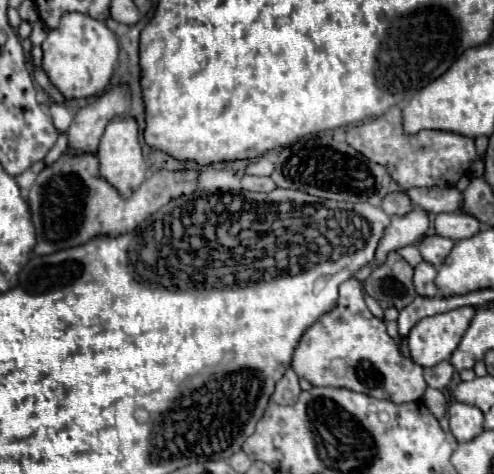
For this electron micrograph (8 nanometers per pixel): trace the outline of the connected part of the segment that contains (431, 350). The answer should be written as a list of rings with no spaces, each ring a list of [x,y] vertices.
[[[460,307],[416,323],[408,333],[412,361],[422,367],[432,367],[440,361],[446,361],[458,347],[474,313],[474,307]]]

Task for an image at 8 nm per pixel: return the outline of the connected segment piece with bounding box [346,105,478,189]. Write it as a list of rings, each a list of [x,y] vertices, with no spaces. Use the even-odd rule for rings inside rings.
[[[396,105],[384,117],[350,127],[346,141],[370,161],[388,169],[392,179],[402,189],[412,187],[454,187],[462,175],[468,173],[472,161],[478,157],[474,139],[458,133],[422,129],[420,133],[408,135],[402,129],[402,109]]]

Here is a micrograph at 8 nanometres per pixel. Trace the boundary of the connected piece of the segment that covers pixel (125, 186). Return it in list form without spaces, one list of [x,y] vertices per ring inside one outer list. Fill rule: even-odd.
[[[116,117],[106,127],[100,145],[98,145],[98,157],[100,157],[100,175],[118,189],[122,197],[130,197],[132,191],[140,187],[140,183],[146,179],[146,161],[142,155],[142,147],[138,143],[138,123],[134,117]]]

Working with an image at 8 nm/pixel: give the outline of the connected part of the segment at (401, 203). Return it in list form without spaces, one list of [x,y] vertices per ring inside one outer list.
[[[388,193],[388,197],[382,201],[382,209],[388,215],[404,215],[412,209],[412,203],[406,193]]]

